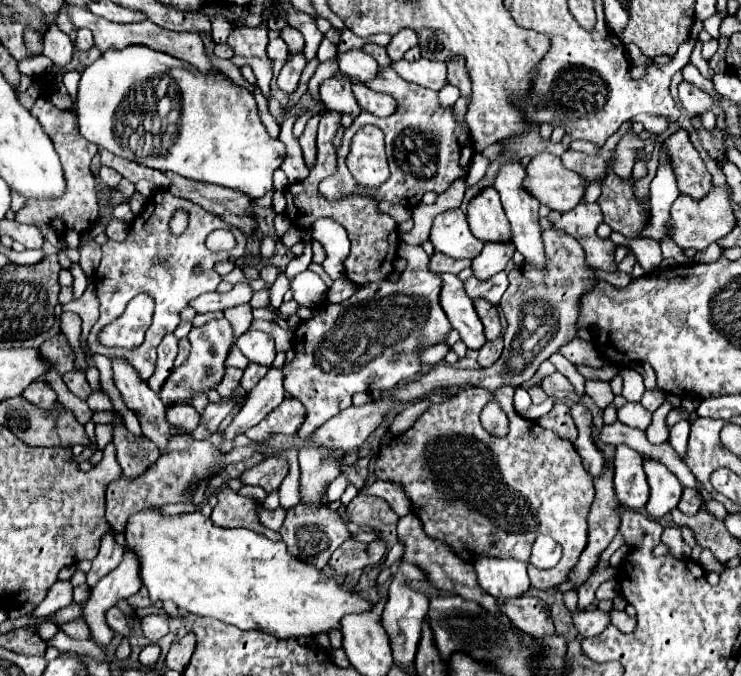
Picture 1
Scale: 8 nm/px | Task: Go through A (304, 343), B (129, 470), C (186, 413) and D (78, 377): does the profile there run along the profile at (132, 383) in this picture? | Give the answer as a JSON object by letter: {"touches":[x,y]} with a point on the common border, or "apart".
{"A":"apart","B":{"touches":[152,442]},"C":{"touches":[168,421]},"D":"apart"}

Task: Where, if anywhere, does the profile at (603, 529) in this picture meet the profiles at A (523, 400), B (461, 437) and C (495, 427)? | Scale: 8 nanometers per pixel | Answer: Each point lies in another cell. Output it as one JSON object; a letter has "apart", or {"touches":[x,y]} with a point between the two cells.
{"A":"apart","B":{"touches":[588,529]},"C":"apart"}

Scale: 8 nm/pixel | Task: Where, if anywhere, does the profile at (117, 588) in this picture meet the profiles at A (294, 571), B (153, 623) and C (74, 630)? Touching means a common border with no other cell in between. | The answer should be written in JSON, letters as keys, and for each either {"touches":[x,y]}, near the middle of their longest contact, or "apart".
{"A":{"touches":[139,564]},"B":"apart","C":{"touches":[86,625]}}

